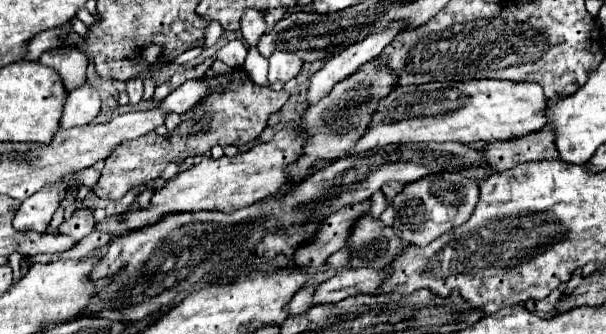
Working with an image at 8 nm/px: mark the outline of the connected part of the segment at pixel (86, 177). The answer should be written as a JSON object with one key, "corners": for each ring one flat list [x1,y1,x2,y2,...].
{"corners":[[88,167,73,175,72,178,77,183,81,183,84,186,88,187,89,189,93,189,99,177,100,177,100,172,95,170,93,167]]}

